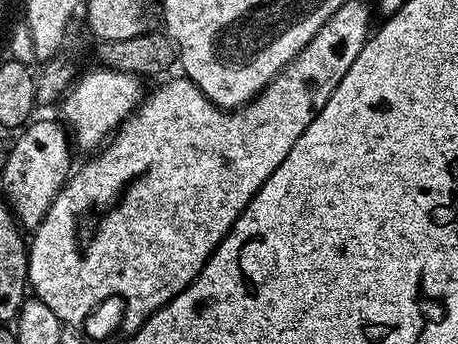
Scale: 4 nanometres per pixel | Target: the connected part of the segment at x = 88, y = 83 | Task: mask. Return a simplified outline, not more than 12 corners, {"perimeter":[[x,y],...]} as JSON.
{"perimeter":[[80,73],[61,99],[74,145],[98,151],[135,113],[141,82]]}

